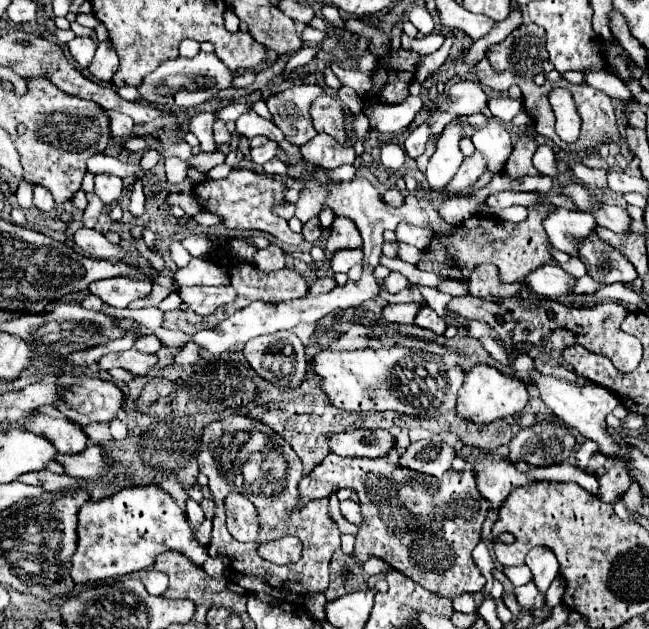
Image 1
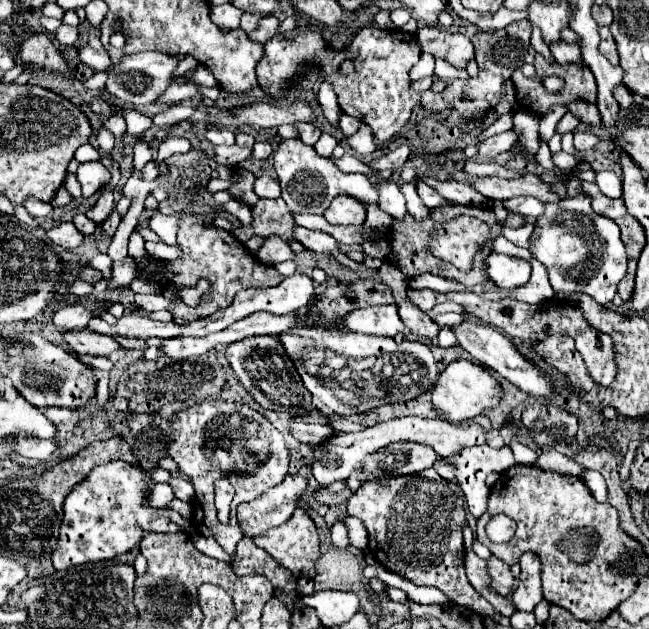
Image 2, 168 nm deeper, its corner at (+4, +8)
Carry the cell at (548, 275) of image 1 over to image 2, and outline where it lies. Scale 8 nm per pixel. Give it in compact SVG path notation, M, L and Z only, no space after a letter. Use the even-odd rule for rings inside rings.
M491 254L487 258L487 274L501 288L519 288L529 282L531 264L527 260L507 256L507 254Z

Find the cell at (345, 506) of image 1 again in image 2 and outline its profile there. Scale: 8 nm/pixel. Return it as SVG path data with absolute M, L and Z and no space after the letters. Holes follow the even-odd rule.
M335 482L327 488L323 488L321 492L313 494L317 502L323 502L323 504L329 504L329 506L339 506L339 504L345 504L351 496L351 490L347 488L345 482Z

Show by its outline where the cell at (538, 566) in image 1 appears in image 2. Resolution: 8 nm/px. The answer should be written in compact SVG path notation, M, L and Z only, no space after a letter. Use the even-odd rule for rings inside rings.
M525 552L525 556L521 556L521 578L517 588L513 590L513 604L517 606L517 610L523 612L531 612L541 600L543 600L543 592L541 592L541 560L535 552Z

